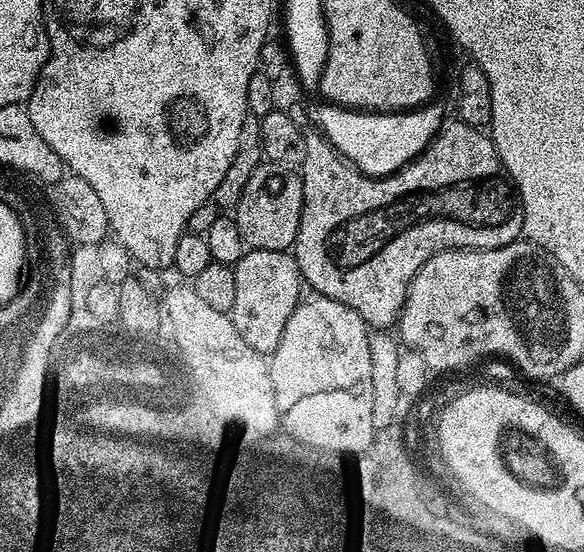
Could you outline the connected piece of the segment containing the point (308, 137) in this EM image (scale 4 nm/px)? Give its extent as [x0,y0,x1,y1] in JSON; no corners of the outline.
[294,122,524,330]

